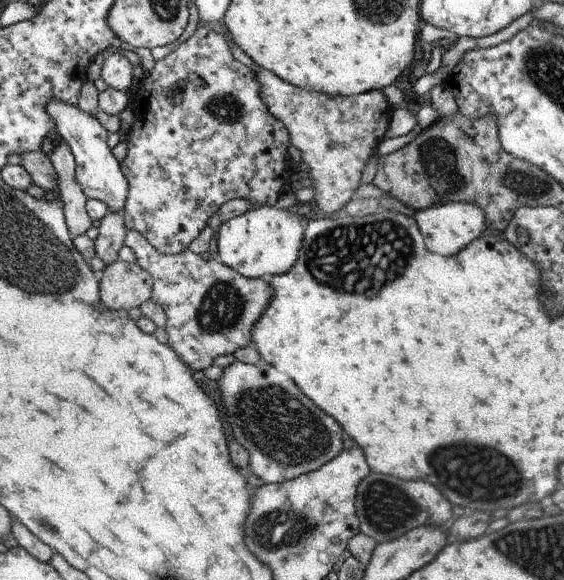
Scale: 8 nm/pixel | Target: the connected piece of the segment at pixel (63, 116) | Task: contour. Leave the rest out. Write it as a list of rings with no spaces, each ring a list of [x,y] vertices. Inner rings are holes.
[[[50,101],[48,112],[56,122],[56,128],[62,140],[68,144],[76,162],[77,182],[88,199],[97,199],[105,203],[109,213],[121,213],[128,195],[128,182],[120,169],[111,149],[107,145],[108,131],[93,114],[88,114],[73,105]]]

